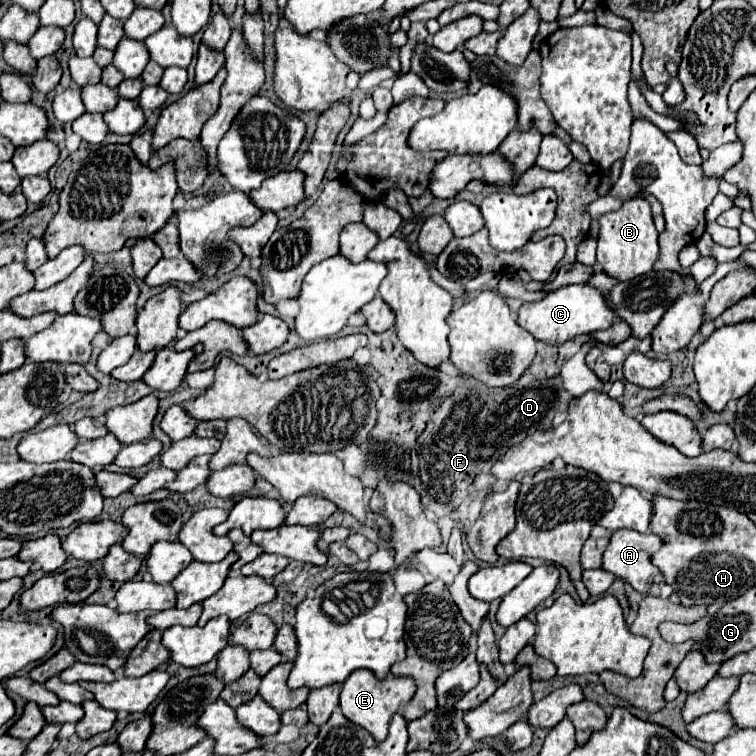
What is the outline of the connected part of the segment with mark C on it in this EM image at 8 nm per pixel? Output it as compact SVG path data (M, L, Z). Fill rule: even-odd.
M588 283L560 287L556 291L550 291L542 301L524 303L518 311L518 323L526 331L530 331L536 339L546 341L550 345L560 345L582 333L594 333L598 329L608 329L614 317L616 313L608 307L602 291Z

